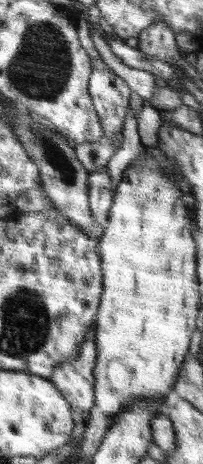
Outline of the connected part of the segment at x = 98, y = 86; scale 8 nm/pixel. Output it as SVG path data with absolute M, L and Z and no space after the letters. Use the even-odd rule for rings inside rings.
M79 18L79 40L91 58L92 73L88 82L89 95L94 109L99 115L103 135L113 135L123 128L129 109L129 85L99 56L89 32L89 25L83 18Z

